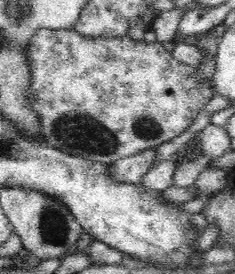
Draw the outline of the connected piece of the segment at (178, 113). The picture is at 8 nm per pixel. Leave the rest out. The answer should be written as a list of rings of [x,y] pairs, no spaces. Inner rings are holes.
[[[40,28],[26,43],[32,61],[30,98],[32,109],[40,115],[40,133],[62,152],[76,154],[88,161],[110,165],[142,150],[157,148],[192,129],[204,104],[214,96],[213,81],[198,79],[193,66],[184,64],[162,43],[145,43],[132,38],[86,37],[72,29]]]

